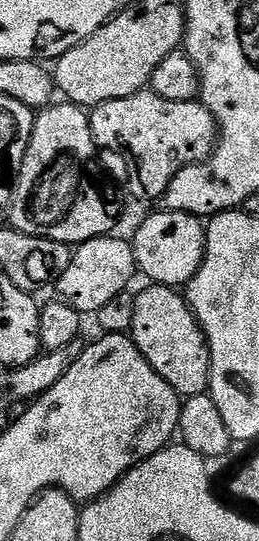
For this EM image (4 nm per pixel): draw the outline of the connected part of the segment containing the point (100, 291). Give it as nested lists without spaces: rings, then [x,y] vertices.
[[[106,236],[104,238],[92,238],[80,243],[72,251],[67,272],[63,272],[56,279],[55,287],[62,299],[83,316],[96,315],[103,304],[115,300],[115,296],[126,293],[130,289],[129,281],[133,274],[138,273],[137,261],[133,255],[132,241],[125,242],[118,236]]]

